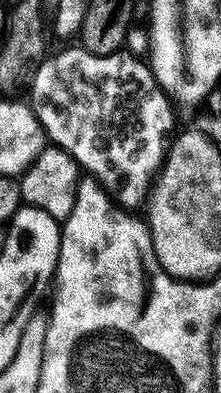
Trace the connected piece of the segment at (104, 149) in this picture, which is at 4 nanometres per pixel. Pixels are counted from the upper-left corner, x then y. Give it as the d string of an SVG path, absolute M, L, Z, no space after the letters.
M81 46L68 48L57 56L52 54L45 58L31 78L31 90L32 110L44 128L45 137L55 147L69 152L85 173L99 180L117 204L136 210L147 196L149 199L150 185L164 162L164 153L174 132L174 104L168 93L160 87L151 67L141 57L127 50L99 56Z

